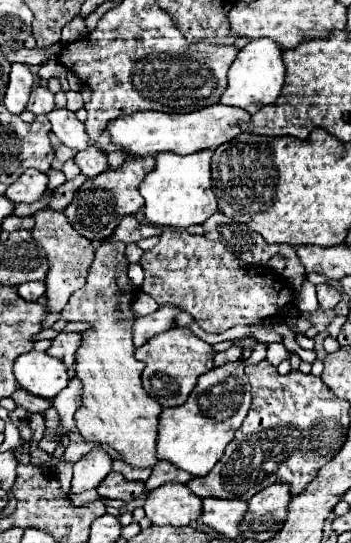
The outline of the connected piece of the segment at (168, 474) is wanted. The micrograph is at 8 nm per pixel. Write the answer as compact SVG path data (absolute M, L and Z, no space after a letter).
M159 461L155 467L153 467L153 473L151 477L147 479L145 483L145 489L147 491L153 491L169 481L175 481L175 483L185 483L185 481L191 481L191 473L183 473L181 469L175 469L175 465L167 463L167 461Z

